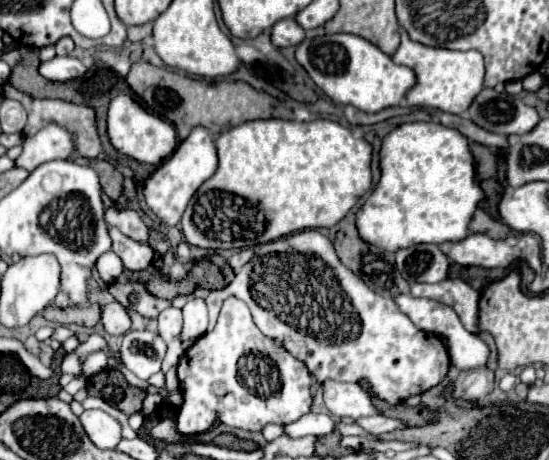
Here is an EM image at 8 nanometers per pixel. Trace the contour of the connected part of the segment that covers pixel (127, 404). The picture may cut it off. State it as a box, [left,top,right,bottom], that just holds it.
[118,388,146,416]

